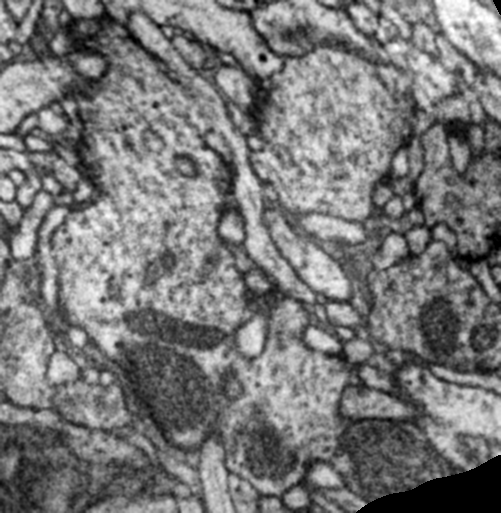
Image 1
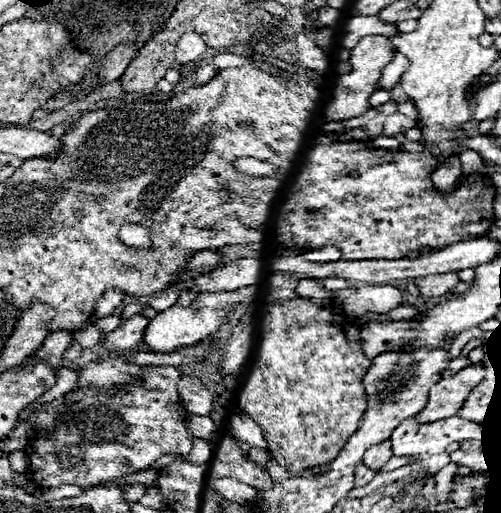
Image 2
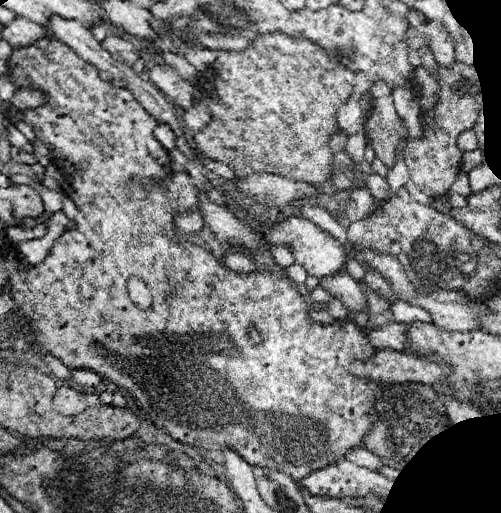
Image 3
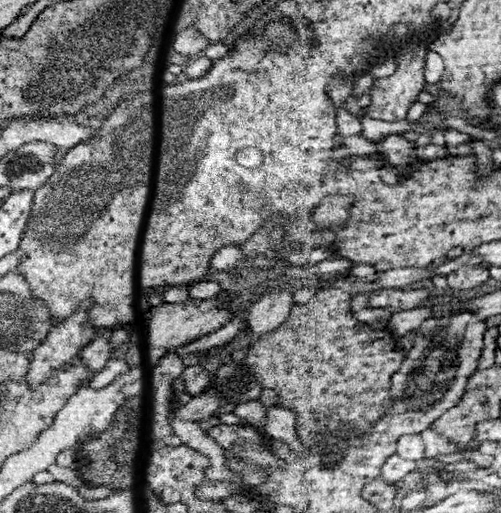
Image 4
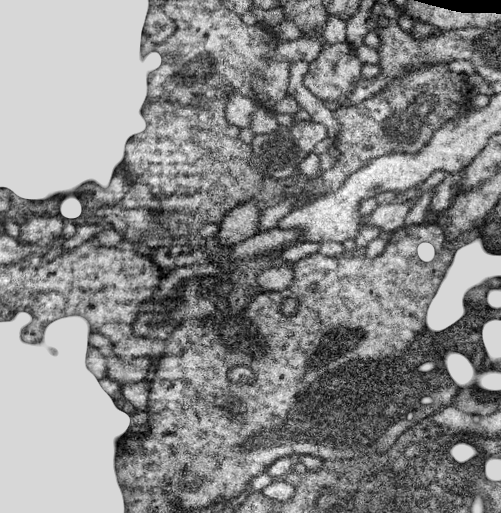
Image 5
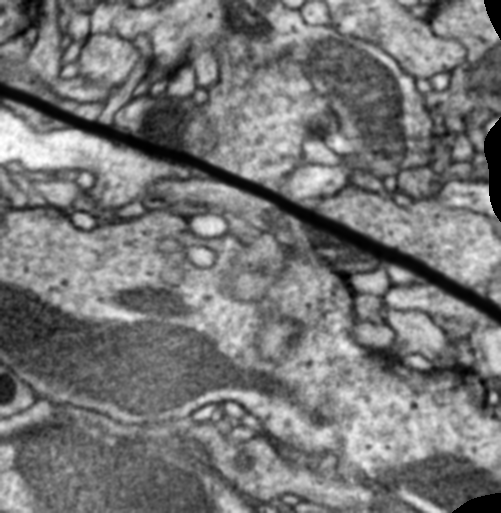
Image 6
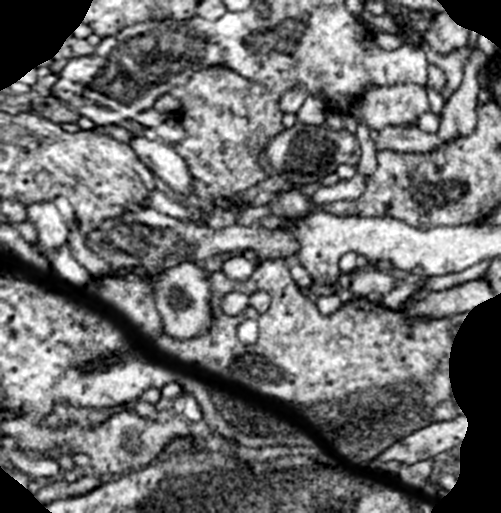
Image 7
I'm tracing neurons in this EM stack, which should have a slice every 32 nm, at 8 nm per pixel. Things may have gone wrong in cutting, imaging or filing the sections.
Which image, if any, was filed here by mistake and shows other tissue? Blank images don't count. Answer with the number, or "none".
none

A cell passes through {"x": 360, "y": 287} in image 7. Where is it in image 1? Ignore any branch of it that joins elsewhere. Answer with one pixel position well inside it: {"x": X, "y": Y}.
{"x": 342, "y": 313}

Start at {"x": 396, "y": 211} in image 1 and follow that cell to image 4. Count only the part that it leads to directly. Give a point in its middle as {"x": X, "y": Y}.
{"x": 252, "y": 413}

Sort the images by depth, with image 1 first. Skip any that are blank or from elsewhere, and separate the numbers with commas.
1, 2, 3, 4, 5, 6, 7

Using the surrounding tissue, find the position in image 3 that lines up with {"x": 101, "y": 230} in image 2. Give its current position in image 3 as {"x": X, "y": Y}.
{"x": 266, "y": 364}

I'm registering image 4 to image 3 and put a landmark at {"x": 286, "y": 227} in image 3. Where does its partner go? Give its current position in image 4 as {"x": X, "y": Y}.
{"x": 224, "y": 307}

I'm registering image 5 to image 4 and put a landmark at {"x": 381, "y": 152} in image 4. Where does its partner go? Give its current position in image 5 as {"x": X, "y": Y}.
{"x": 104, "y": 368}

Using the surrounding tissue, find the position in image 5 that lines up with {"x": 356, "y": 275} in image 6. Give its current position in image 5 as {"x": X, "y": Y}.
{"x": 141, "y": 362}

